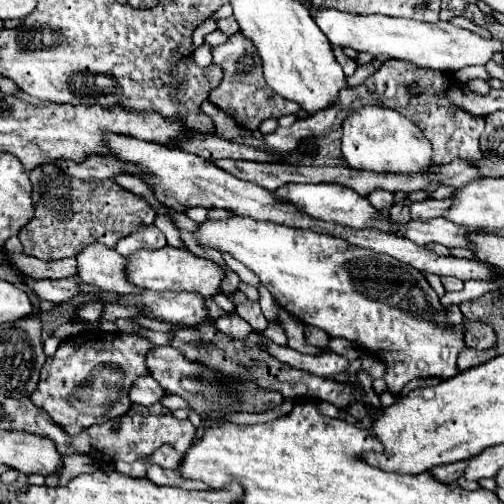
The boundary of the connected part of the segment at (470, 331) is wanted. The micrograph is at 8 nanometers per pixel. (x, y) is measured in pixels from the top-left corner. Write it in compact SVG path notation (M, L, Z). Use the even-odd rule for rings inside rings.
M470 323L466 329L466 345L472 349L492 349L492 345L496 345L494 329L486 323Z

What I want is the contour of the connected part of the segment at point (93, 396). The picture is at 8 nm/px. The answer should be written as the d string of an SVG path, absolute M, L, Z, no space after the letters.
M92 329L68 337L58 345L58 351L46 359L38 389L30 395L30 401L72 435L94 423L120 417L132 405L128 389L138 377L148 375L144 361L150 349L156 349L156 345L138 333L104 333L102 329Z

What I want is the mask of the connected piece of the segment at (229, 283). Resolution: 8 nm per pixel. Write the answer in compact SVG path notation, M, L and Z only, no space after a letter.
M228 269L226 277L222 281L222 293L224 295L232 295L234 291L238 291L238 283L240 283L240 277L232 269Z

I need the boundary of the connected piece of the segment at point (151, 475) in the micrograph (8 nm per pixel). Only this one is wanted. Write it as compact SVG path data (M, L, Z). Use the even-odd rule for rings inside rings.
M150 465L146 469L146 477L158 485L170 485L170 487L184 487L184 489L206 489L206 485L202 481L188 481L186 477L180 477L180 473L162 469L162 467L154 467Z

